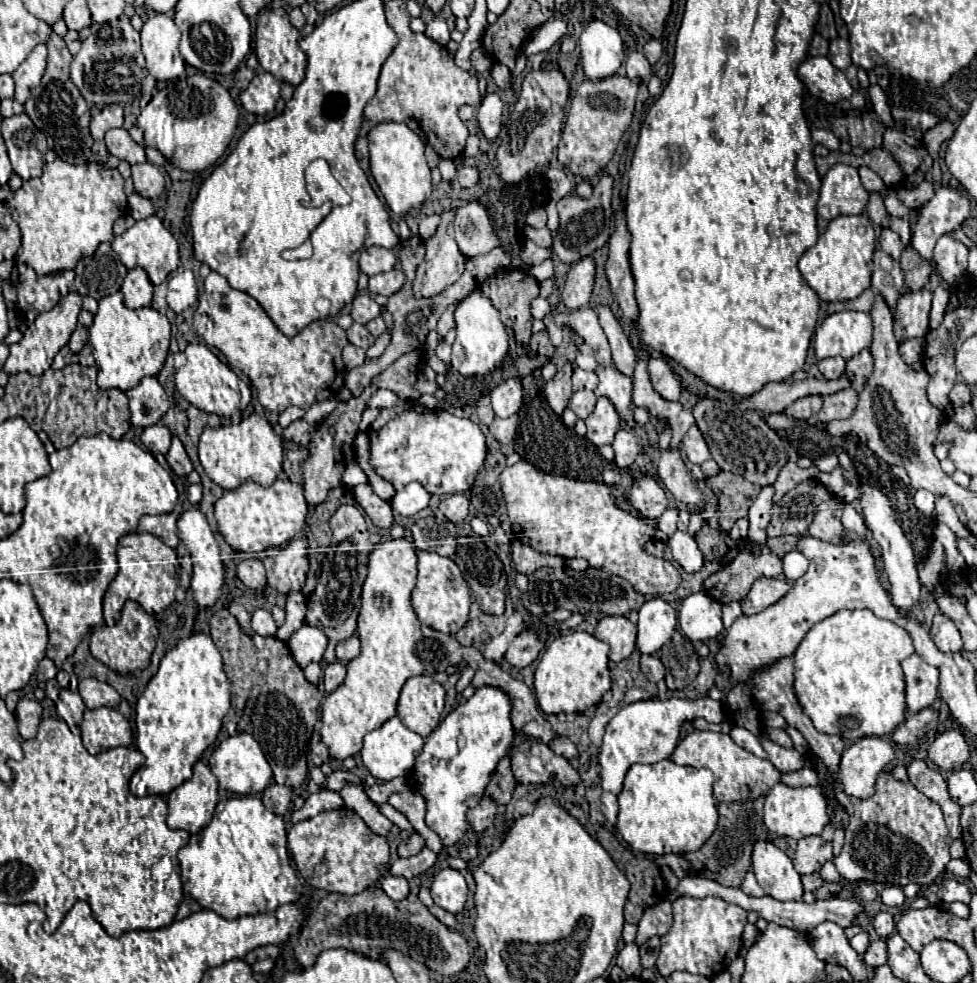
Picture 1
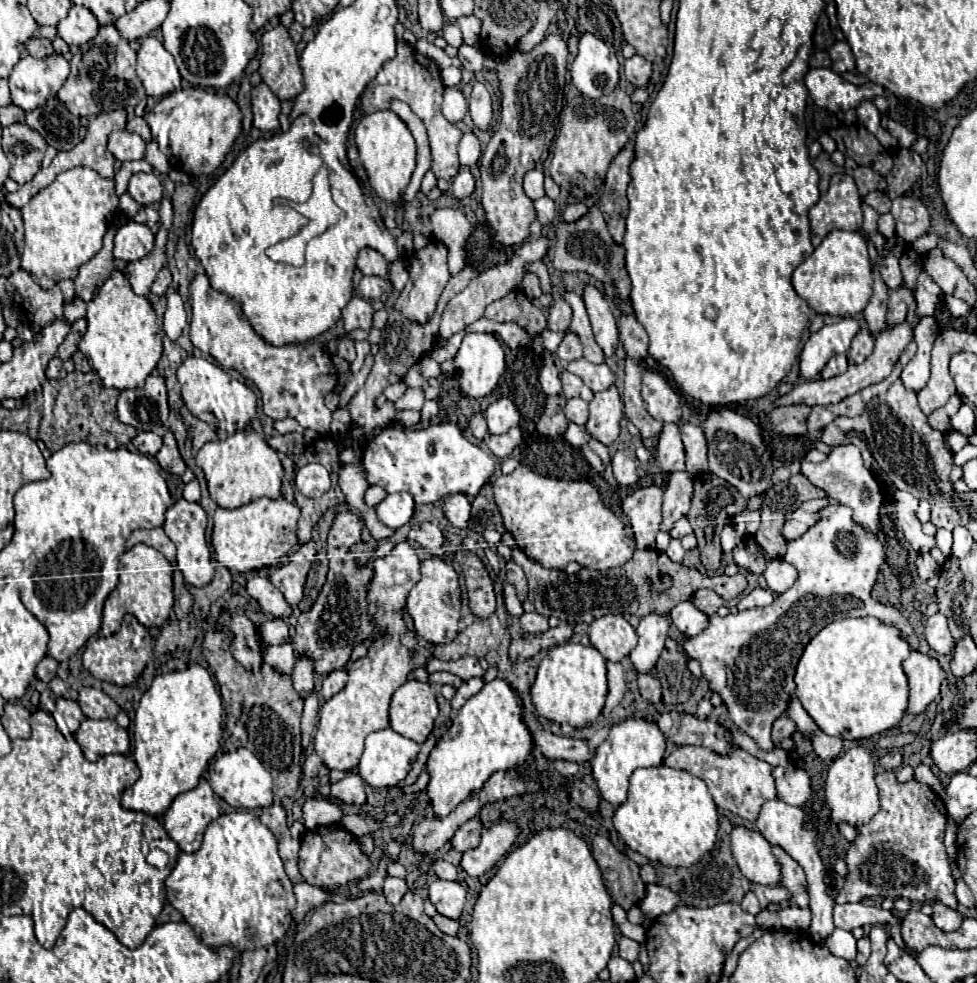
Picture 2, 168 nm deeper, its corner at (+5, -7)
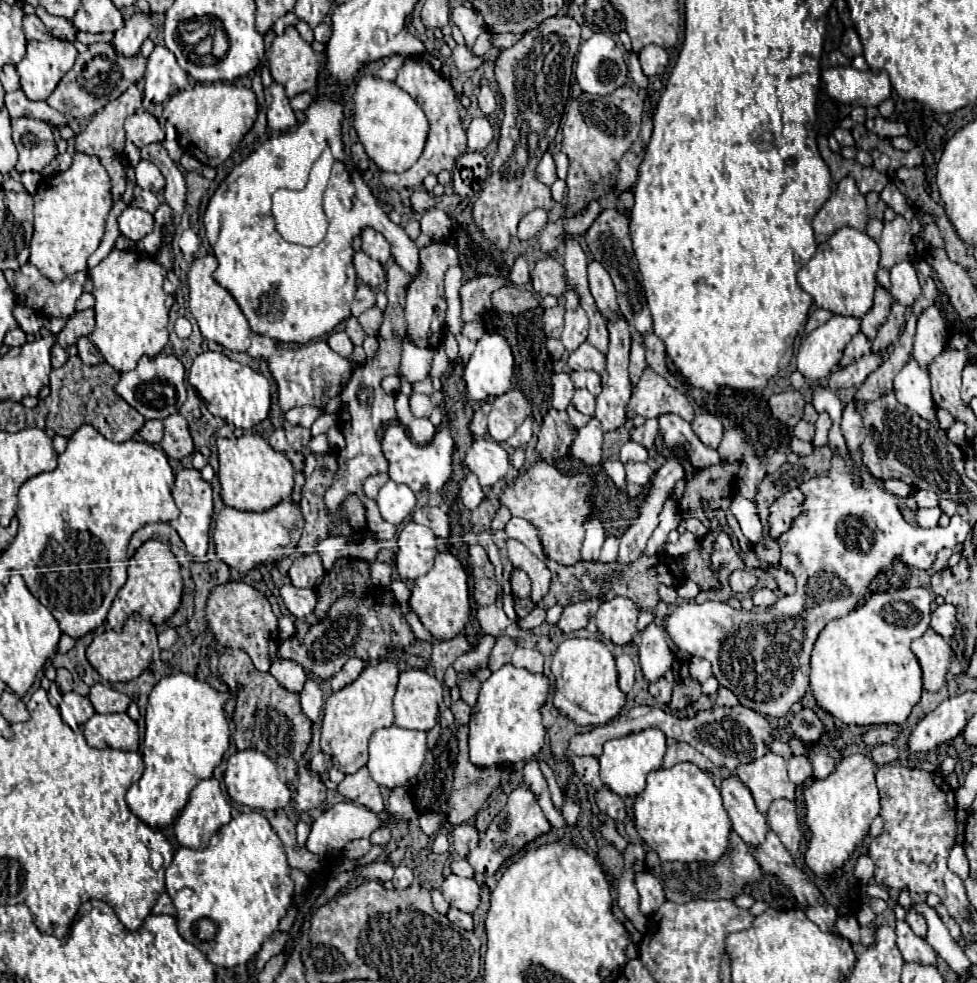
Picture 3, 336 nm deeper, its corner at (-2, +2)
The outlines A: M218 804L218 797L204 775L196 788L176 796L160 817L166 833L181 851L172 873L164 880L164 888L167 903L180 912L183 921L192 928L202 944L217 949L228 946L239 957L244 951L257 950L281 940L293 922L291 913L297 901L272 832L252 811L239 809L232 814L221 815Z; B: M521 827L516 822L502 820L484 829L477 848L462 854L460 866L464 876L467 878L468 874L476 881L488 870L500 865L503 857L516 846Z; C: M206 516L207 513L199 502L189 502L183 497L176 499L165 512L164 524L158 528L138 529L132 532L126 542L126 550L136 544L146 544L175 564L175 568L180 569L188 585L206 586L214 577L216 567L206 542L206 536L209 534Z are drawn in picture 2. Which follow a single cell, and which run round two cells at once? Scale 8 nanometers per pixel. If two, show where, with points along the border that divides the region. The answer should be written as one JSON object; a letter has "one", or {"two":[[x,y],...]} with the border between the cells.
{"A":{"two":[[221,815],[205,829],[201,843],[195,851],[181,851]]},"B":"one","C":{"two":[[161,526],[165,535],[175,546],[175,565]]}}

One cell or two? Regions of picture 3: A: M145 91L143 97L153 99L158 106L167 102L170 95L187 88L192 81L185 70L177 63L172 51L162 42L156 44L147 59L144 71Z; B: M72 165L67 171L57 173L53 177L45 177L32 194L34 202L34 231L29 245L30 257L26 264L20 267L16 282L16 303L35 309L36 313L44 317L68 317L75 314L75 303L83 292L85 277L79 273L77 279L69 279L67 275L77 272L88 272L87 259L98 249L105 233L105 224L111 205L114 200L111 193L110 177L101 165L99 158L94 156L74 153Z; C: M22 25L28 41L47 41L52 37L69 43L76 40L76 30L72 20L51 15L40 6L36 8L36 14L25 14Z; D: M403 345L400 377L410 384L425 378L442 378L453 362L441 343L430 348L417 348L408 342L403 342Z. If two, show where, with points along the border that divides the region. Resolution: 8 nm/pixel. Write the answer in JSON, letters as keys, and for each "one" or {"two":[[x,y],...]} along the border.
{"A":"one","B":{"two":[[28,262],[54,282],[59,282],[66,277]]},"C":{"two":[[36,13],[36,16],[52,36]]},"D":{"two":[[434,347],[428,373],[430,377]]}}

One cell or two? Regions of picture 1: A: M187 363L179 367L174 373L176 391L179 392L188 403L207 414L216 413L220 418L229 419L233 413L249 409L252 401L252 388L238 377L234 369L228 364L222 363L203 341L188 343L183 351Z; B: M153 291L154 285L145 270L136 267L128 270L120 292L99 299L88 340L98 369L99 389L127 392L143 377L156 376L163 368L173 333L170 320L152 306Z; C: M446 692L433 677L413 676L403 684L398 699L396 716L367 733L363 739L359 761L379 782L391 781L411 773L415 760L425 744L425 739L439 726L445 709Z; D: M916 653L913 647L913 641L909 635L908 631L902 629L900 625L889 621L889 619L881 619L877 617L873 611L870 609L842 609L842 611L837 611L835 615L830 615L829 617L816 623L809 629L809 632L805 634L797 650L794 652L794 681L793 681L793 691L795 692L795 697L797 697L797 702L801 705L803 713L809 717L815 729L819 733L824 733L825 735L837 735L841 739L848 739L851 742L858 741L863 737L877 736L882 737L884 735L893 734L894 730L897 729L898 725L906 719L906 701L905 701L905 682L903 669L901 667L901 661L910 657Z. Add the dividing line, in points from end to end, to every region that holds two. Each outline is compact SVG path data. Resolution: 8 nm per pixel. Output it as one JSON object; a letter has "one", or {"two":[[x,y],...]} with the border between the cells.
{"A":"one","B":{"two":[[119,292],[122,294],[123,303],[131,309],[151,306]]},"C":{"two":[[396,715],[408,728],[418,733],[424,739]]},"D":"one"}

